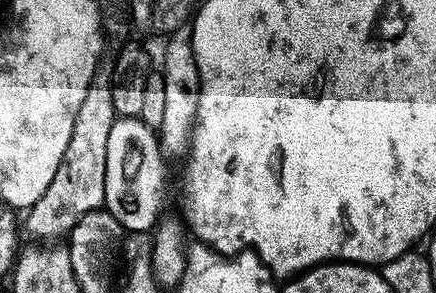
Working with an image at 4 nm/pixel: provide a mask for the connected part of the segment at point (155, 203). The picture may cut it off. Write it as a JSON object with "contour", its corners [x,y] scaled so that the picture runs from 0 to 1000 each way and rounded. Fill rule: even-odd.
{"contour":[[[264,399],[257,451],[248,451],[248,573],[239,587],[239,710],[280,768],[282,788],[335,785],[365,754],[372,717],[372,672],[381,662],[381,608],[372,597],[376,529],[367,509],[367,471],[323,399]]]}

